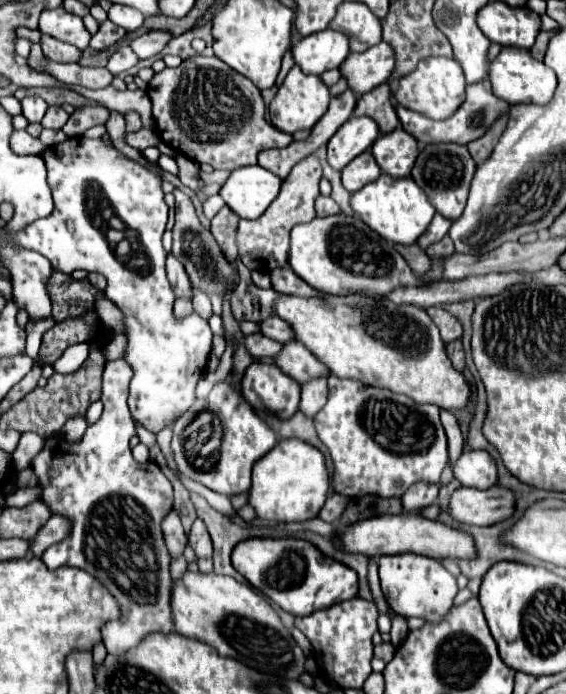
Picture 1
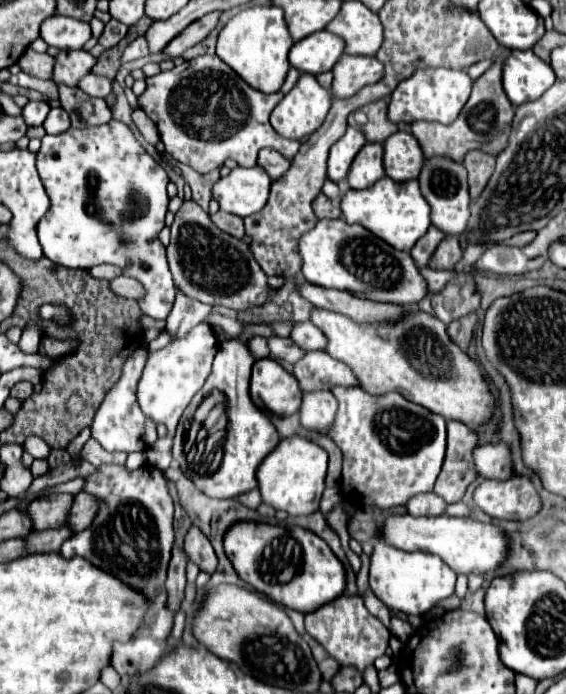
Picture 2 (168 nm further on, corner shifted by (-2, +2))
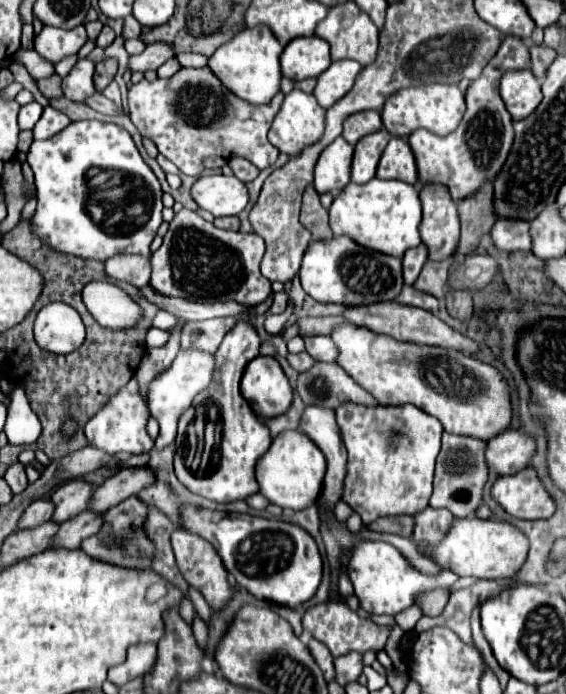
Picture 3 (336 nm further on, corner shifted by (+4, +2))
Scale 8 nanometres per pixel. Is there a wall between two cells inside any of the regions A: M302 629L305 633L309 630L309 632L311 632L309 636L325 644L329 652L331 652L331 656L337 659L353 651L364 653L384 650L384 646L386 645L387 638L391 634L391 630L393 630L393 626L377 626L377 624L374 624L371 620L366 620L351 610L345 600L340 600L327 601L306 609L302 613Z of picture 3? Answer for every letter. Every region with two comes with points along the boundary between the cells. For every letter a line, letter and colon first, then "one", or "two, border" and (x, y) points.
A: one

